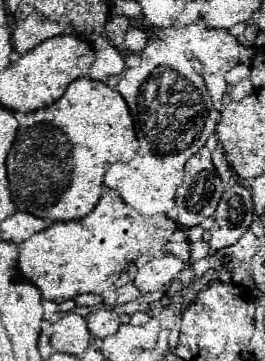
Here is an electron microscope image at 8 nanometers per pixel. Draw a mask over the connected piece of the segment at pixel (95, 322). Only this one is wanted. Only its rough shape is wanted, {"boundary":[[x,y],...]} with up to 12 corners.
{"boundary":[[113,310],[93,312],[89,332],[103,340],[119,328]]}

